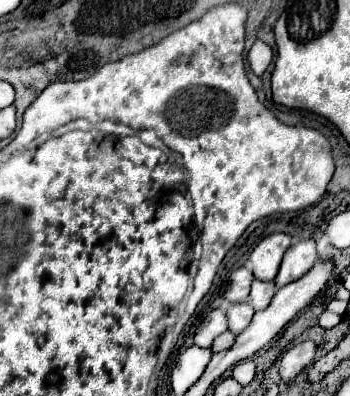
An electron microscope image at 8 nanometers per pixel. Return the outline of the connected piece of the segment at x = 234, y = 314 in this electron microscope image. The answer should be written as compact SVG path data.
M243 302L243 304L231 304L227 308L227 318L229 318L229 330L233 334L241 334L247 326L249 326L249 320L253 318L255 310L251 304Z

